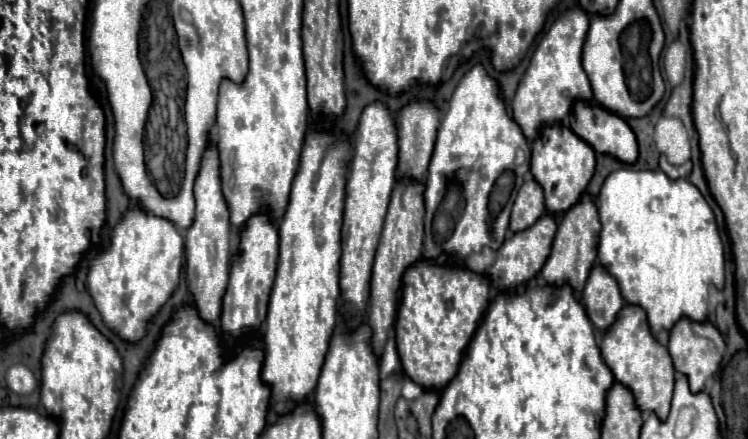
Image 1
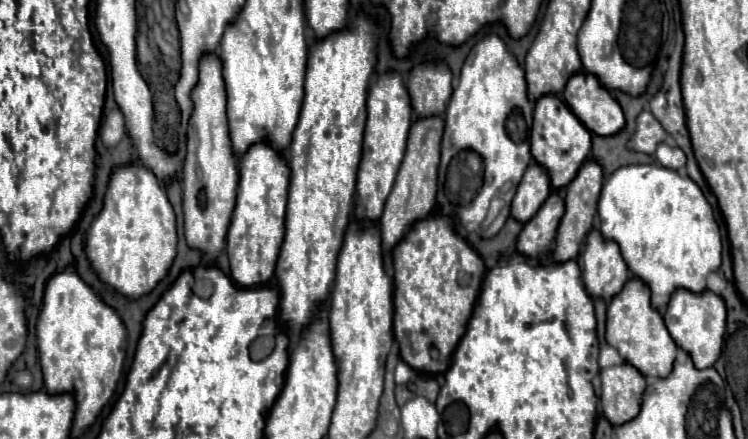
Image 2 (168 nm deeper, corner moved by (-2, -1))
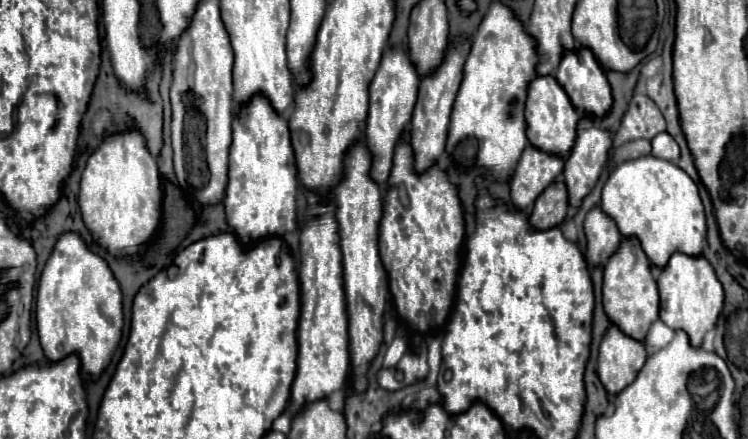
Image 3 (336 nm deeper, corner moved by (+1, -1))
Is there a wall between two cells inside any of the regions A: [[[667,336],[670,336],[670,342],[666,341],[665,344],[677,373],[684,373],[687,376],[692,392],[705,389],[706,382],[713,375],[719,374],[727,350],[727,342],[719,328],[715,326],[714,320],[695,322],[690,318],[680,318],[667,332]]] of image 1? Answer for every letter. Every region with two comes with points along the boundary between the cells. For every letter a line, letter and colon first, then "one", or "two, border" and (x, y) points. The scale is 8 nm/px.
A: one

